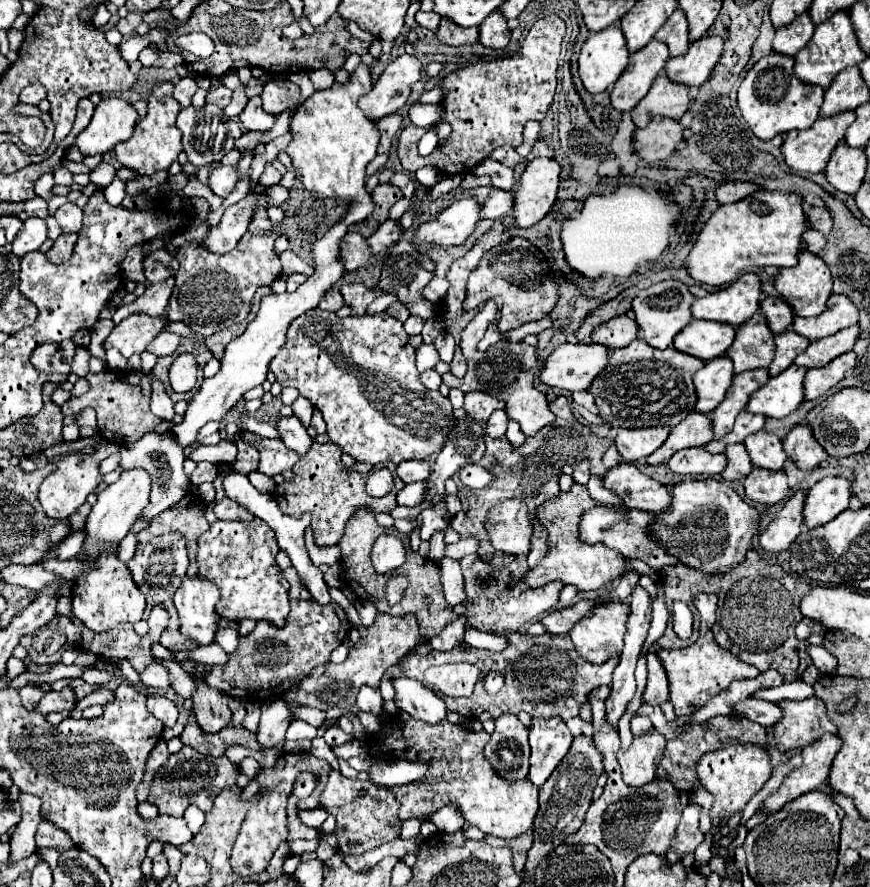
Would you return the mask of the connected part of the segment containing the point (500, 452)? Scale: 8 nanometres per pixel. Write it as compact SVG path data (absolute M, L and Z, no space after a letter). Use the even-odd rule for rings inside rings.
M558 397L556 401L550 403L550 411L556 415L556 421L548 427L544 427L540 433L532 435L526 439L526 445L514 449L506 437L502 439L490 439L486 437L486 453L484 457L490 459L488 469L494 473L494 481L484 487L484 489L470 489L466 487L456 475L454 481L458 485L458 497L462 501L462 509L470 509L470 511L480 511L482 519L486 517L488 509L496 503L502 503L506 497L518 497L524 495L524 501L528 505L528 511L534 511L536 505L540 505L540 501L544 501L544 497L554 497L558 493L558 477L562 473L562 465L566 463L576 463L584 457L590 457L590 467L592 473L602 475L606 471L606 467L602 465L602 455L606 453L608 445L612 445L614 441L610 439L602 439L598 435L594 435L586 425L580 425L576 421L576 417L570 411L568 399L566 397ZM500 481L500 483L498 483Z

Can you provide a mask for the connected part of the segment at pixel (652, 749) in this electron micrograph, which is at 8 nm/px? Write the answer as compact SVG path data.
M652 731L648 735L634 737L630 749L618 751L616 759L622 767L622 777L628 785L640 787L652 779L656 779L656 765L660 761L660 753L664 751L664 737Z

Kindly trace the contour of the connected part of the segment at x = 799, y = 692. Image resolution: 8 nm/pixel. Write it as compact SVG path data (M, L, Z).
M800 679L789 683L785 682L778 687L760 689L750 697L776 702L782 699L802 700L811 696L814 696L813 686Z

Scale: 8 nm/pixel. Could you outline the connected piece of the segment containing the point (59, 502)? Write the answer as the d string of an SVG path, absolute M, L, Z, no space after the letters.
M114 441L105 442L103 445L96 449L94 455L82 455L82 453L72 453L68 455L64 461L58 463L58 469L48 475L42 485L40 485L40 493L38 493L38 499L40 499L40 505L44 509L44 513L52 519L68 519L82 503L86 503L86 497L90 493L94 493L94 489L100 485L102 481L102 475L98 471L98 463L108 457L114 452L119 452L120 445L114 443Z

